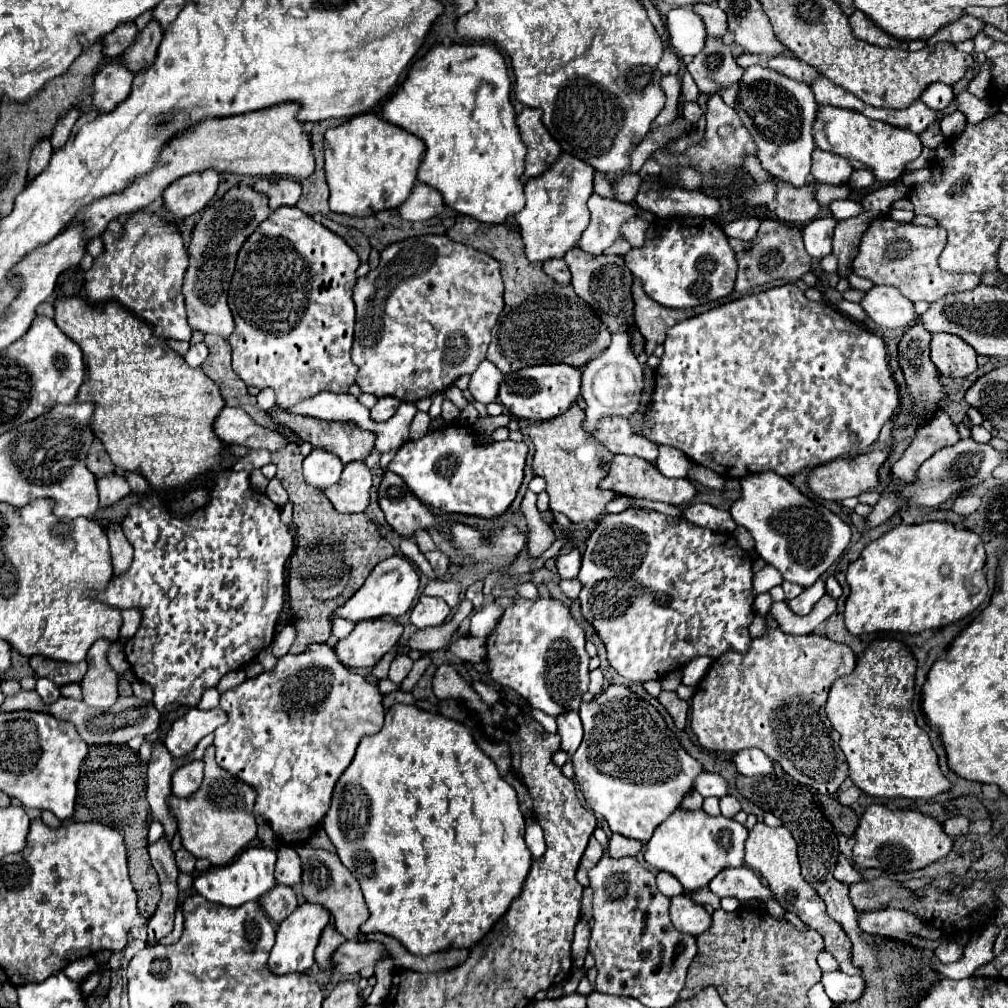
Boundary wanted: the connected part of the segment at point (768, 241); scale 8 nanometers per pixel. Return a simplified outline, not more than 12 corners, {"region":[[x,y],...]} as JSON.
{"region":[[761,220],[755,240],[729,238],[735,290],[795,282],[811,270],[801,230]]}

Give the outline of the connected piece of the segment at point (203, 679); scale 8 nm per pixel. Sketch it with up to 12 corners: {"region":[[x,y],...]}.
{"region":[[249,474],[123,520],[125,644],[161,714],[265,650],[295,550]]}

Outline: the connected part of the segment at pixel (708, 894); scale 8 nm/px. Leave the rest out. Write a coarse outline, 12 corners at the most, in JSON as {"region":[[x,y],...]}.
{"region":[[697,888],[689,896],[703,906],[719,910],[719,898],[709,888]]}

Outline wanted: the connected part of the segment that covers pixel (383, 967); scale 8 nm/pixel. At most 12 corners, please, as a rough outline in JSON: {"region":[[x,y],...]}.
{"region":[[393,962],[375,966],[375,984],[367,1004],[381,1004],[391,986]]}

